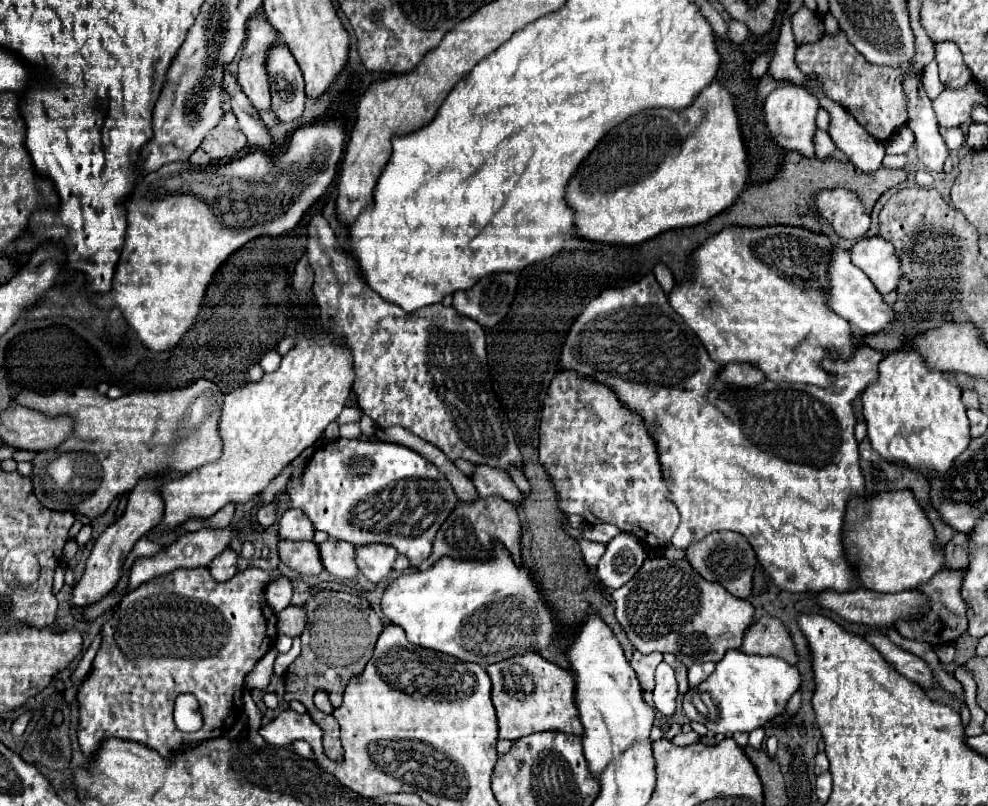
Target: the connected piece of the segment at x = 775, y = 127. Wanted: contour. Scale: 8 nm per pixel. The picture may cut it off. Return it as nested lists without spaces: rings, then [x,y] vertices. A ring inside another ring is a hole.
[[[783,84],[775,88],[767,98],[765,98],[765,122],[771,130],[773,140],[783,146],[785,150],[797,150],[803,156],[815,156],[815,116],[819,110],[819,100],[809,94],[807,88],[799,84]]]

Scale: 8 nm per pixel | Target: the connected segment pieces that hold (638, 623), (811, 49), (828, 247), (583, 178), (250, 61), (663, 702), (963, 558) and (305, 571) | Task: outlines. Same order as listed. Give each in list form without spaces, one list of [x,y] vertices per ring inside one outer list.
[[[647,558],[639,568],[637,576],[629,580],[623,588],[613,590],[613,602],[617,608],[617,620],[627,632],[631,644],[643,652],[671,652],[677,660],[687,666],[697,662],[719,662],[729,648],[741,646],[741,636],[745,628],[753,622],[753,606],[747,600],[731,596],[719,582],[709,582],[701,578],[687,560],[667,560],[667,558]]]
[[[843,32],[837,36],[823,36],[815,44],[803,44],[797,48],[795,64],[805,74],[817,74],[825,86],[825,94],[847,108],[855,120],[877,140],[885,142],[893,132],[907,122],[905,94],[901,88],[901,74],[891,68],[869,64],[845,38]]]
[[[799,226],[725,228],[695,250],[693,278],[675,286],[669,302],[699,336],[711,360],[719,360],[719,366],[733,362],[751,364],[771,382],[801,382],[829,388],[835,384],[835,374],[829,374],[821,366],[823,360],[851,360],[859,346],[855,334],[849,330],[849,322],[837,316],[825,298],[833,248],[835,242],[827,234]]]
[[[713,82],[681,112],[649,110],[609,132],[571,180],[567,200],[575,208],[575,234],[607,244],[637,244],[671,228],[697,226],[727,210],[749,180],[749,150],[743,140],[735,98],[721,82]]]
[[[253,16],[249,20],[249,34],[239,60],[237,80],[257,110],[271,108],[269,78],[265,72],[265,52],[275,42],[277,30],[263,16]]]
[[[661,662],[655,674],[655,690],[653,690],[653,704],[655,708],[665,714],[671,716],[675,712],[675,702],[677,702],[677,680],[675,680],[675,672],[669,664]]]
[[[955,532],[945,550],[947,550],[945,560],[947,568],[965,568],[969,564],[969,534]]]
[[[279,540],[279,558],[297,574],[301,576],[313,576],[321,574],[323,560],[319,554],[319,548],[315,542],[291,542],[291,540]]]

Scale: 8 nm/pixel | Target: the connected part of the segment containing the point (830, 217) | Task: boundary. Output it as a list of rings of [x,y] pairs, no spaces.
[[[825,190],[815,198],[819,214],[833,224],[843,238],[861,238],[869,230],[871,218],[863,210],[859,198],[849,190]]]

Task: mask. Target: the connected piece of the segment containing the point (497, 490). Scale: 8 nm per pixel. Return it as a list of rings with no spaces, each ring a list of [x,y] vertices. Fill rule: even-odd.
[[[475,464],[471,482],[477,488],[479,496],[499,494],[499,496],[505,496],[505,500],[513,502],[515,506],[521,504],[521,492],[505,470],[491,468],[491,466],[485,466],[485,464]]]

